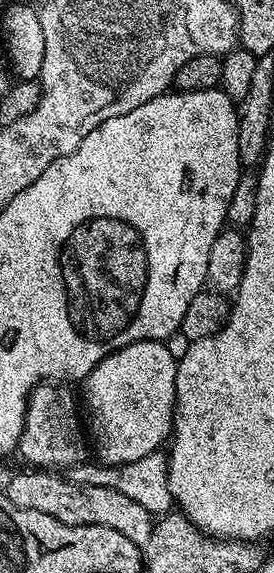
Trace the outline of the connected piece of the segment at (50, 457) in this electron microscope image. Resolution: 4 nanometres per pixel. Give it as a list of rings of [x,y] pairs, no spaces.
[[[42,383],[33,388],[29,394],[27,411],[25,412],[25,422],[21,432],[21,443],[19,452],[25,461],[30,461],[30,466],[41,471],[68,471],[75,465],[80,465],[86,460],[85,445],[87,449],[87,433],[83,428],[83,421],[77,418],[79,413],[79,401],[73,398],[73,393],[68,384],[65,383]]]

